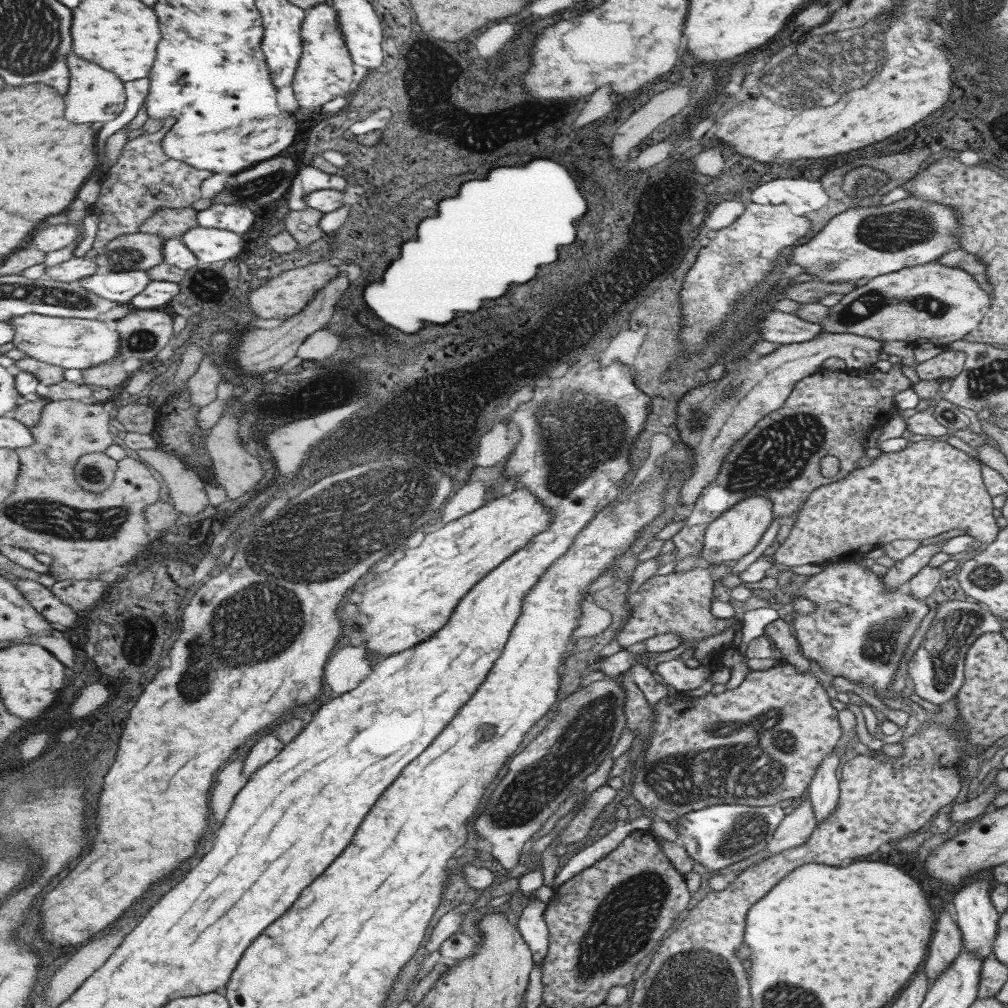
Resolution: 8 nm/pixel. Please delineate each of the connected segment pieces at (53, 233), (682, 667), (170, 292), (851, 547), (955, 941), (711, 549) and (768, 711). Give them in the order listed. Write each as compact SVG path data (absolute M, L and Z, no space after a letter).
M71 223L48 225L45 230L35 234L30 245L44 253L52 253L65 247L72 248L78 236L79 228Z
M667 660L659 662L655 672L661 676L662 681L675 690L686 691L699 688L705 679L712 674L712 670L699 666L697 668L687 668L684 662L677 660Z
M154 280L141 294L131 299L129 305L141 310L164 310L179 293L180 283Z
M909 438L906 446L895 452L880 451L868 466L857 467L855 470L848 472L841 480L824 484L812 490L803 501L795 521L783 542L775 551L774 563L782 564L787 567L796 567L804 564L823 565L835 564L835 562L845 562L863 556L865 553L873 549L882 547L884 544L891 543L895 540L917 540L922 541L932 538L938 534L943 534L949 530L963 530L963 535L971 536L977 544L991 543L997 538L997 524L995 517L991 513L993 509L991 505L991 495L986 491L982 481L982 466L968 456L965 452L951 447L946 441L934 441L933 438Z
M941 910L941 914L935 920L935 932L931 936L927 958L925 958L925 974L928 984L934 981L944 968L957 956L962 949L960 930L951 919L947 910Z
M743 497L723 511L704 531L702 562L704 567L717 566L721 562L738 560L751 552L773 520L772 504L767 497Z
M785 661L777 662L768 670L761 671L749 671L743 681L732 690L725 690L722 693L713 695L710 692L705 693L703 697L693 701L687 696L678 697L678 701L669 703L666 697L662 698L655 704L648 704L642 692L636 687L636 683L633 682L627 672L616 676L616 681L620 684L620 687L624 689L624 696L626 696L623 711L625 715L625 726L627 729L631 729L634 737L641 736L641 740L644 741L651 736L649 741L649 747L643 755L643 769L639 769L633 780L633 786L631 789L631 796L634 800L647 810L653 812L656 819L665 820L669 824L675 824L680 816L683 816L686 812L694 811L705 806L721 806L721 804L737 804L743 806L768 806L776 805L777 802L787 799L797 799L801 796L801 793L805 788L808 788L808 784L816 771L816 768L820 765L820 762L824 760L826 754L832 750L835 742L841 734L839 722L837 721L837 711L831 707L827 693L821 684L810 671L806 673L798 672Z

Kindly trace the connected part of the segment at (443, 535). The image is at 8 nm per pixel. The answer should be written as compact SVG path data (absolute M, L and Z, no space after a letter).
M517 487L512 493L493 500L495 502L490 500L471 514L432 531L420 545L407 550L407 554L391 570L387 570L385 574L377 574L373 582L365 584L365 592L361 594L361 602L357 602L357 608L368 616L368 621L359 623L361 628L353 638L355 642L359 640L359 645L368 646L373 655L381 658L417 647L449 622L461 600L485 578L485 575L505 563L553 524L552 510L526 488Z

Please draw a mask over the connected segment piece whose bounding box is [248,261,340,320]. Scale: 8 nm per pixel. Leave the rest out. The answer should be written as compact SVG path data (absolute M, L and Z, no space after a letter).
M319 261L296 269L283 271L272 279L256 283L249 294L250 308L258 318L278 318L285 320L299 314L327 283L339 274L339 266L333 266L329 261Z

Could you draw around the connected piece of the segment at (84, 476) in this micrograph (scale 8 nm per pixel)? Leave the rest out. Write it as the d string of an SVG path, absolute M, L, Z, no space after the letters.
M105 451L91 452L81 456L74 475L83 488L91 492L103 493L117 479L120 463L105 454Z

